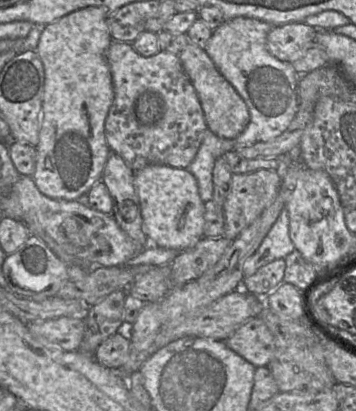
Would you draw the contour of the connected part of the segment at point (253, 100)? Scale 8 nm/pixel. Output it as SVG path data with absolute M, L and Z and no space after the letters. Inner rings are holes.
M235 17L225 20L212 31L204 51L213 61L223 77L244 100L249 111L249 123L233 139L218 137L208 128L202 143L187 168L196 178L202 201L213 199L213 167L215 161L228 151L267 142L280 136L292 122L297 111L297 83L299 75L291 62L275 58L267 49L267 35L273 26L262 20Z

